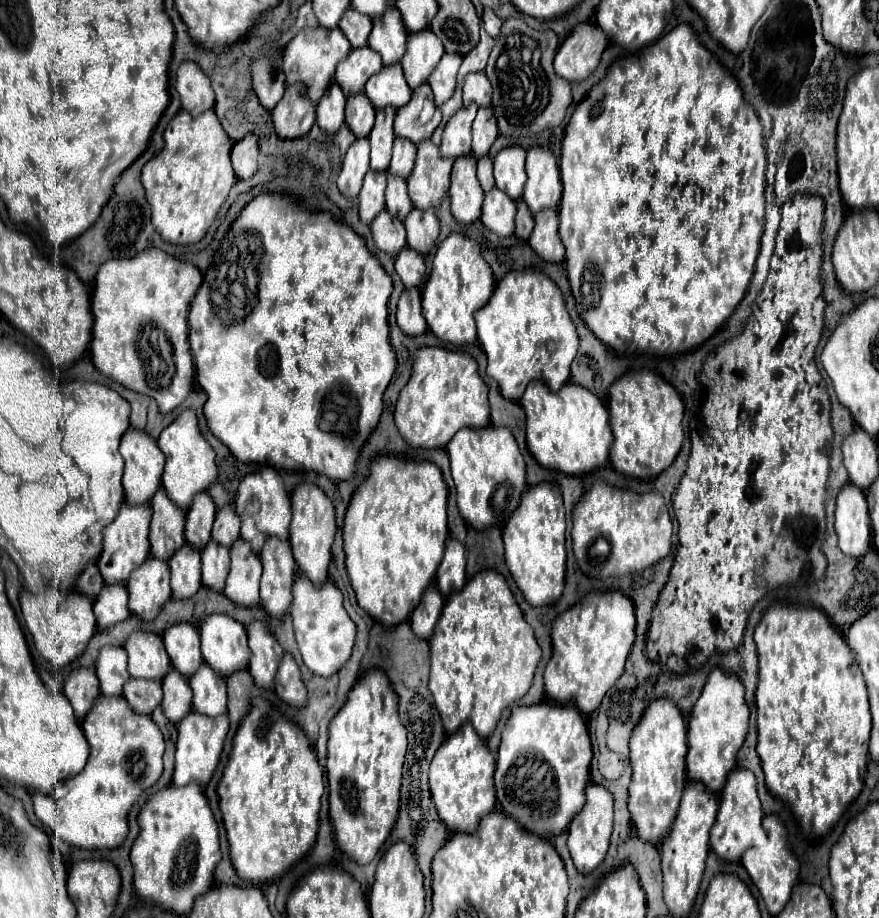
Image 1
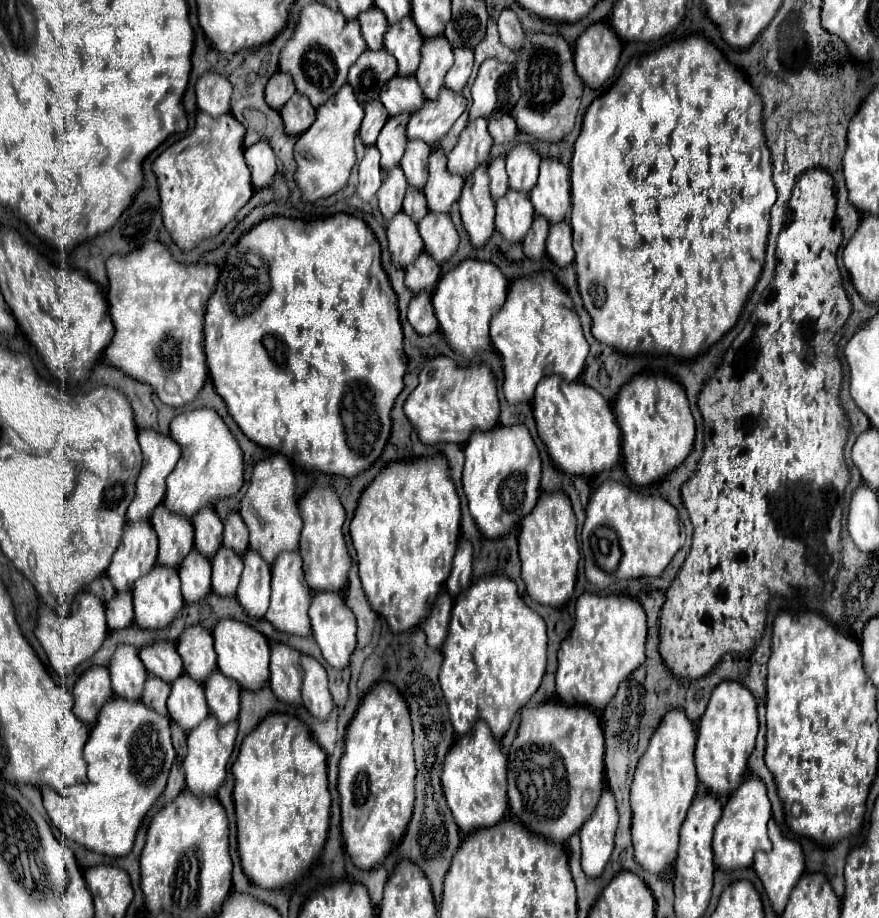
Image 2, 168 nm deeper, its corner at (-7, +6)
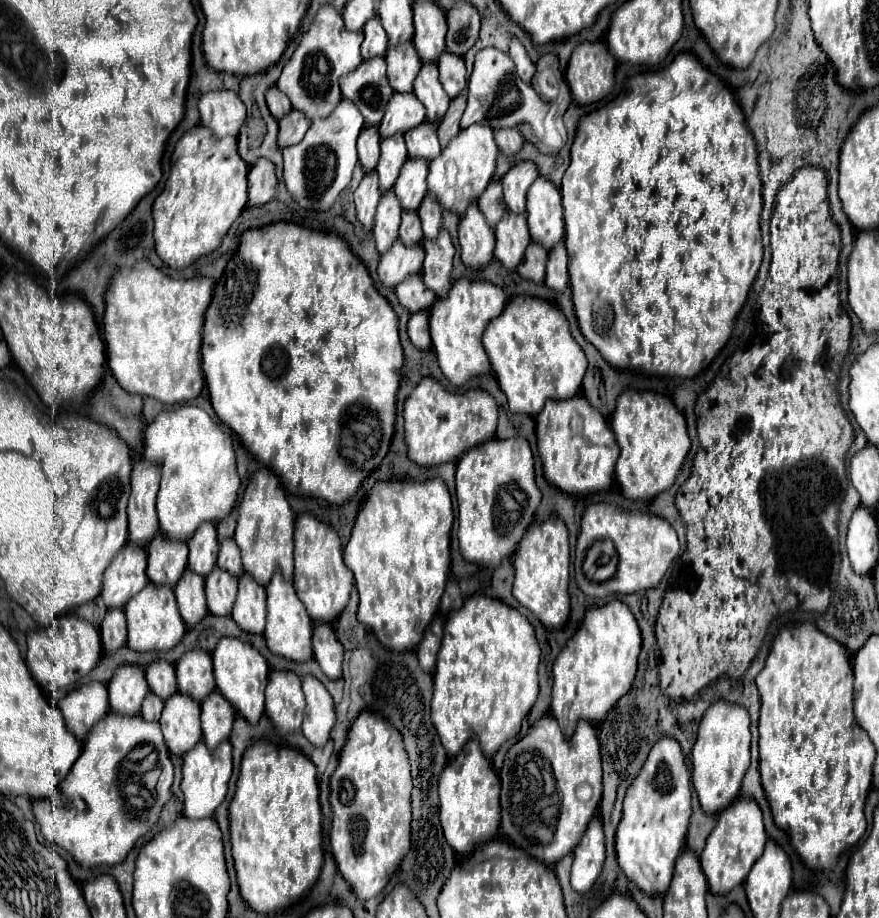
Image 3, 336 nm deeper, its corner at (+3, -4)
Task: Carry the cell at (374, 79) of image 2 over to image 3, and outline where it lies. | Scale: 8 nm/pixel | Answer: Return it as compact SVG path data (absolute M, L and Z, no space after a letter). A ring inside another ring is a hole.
M383 58L363 60L357 70L341 76L339 86L341 94L361 110L365 126L381 122L385 102L389 100L389 94L393 94L387 82L387 70Z

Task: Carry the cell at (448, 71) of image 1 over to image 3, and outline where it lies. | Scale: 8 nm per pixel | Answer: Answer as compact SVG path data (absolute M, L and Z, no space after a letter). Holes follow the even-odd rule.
M443 52L437 64L439 64L439 80L443 84L443 90L447 92L449 98L455 98L467 86L463 58Z

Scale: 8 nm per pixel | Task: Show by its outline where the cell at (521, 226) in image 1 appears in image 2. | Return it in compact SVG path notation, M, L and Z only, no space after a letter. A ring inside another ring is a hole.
M535 216L533 226L531 226L531 232L529 232L529 234L525 236L525 240L523 240L523 252L525 252L527 258L539 260L539 258L545 256L547 228L549 228L549 222L543 220L541 216Z

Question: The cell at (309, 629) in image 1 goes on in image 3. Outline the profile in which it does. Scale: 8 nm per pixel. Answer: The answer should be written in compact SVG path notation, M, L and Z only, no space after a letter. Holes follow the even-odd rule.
M315 624L313 628L313 656L319 662L323 674L331 680L341 678L343 646L335 636L331 624Z

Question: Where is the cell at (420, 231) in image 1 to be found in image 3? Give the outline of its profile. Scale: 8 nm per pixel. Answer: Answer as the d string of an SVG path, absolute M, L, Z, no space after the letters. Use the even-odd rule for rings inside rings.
M441 228L437 238L433 238L433 240L425 238L421 242L421 246L425 250L423 282L439 298L443 298L445 290L449 290L449 286L451 286L451 268L453 268L453 256L455 256L451 236L445 228Z

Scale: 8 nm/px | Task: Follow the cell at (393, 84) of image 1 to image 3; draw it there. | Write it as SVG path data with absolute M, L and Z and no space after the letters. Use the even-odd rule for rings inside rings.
M395 92L387 102L385 116L379 124L379 134L387 138L397 132L407 132L417 124L421 124L423 120L425 120L425 108L421 106L421 102L417 102L417 98L413 98L413 94L409 92L407 94Z

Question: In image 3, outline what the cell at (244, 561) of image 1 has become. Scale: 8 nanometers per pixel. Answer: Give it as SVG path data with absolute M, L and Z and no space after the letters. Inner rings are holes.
M247 572L239 576L239 592L231 616L245 632L261 634L265 630L265 588Z

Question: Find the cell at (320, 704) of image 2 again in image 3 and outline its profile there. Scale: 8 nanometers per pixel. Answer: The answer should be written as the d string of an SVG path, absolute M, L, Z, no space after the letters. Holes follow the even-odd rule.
M303 676L301 682L303 682L303 694L307 698L301 732L311 744L323 746L329 740L329 732L335 724L333 698L317 678Z

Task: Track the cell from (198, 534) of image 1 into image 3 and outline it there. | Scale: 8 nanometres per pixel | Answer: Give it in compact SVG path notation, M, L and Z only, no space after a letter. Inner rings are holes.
M213 522L201 524L197 528L197 534L193 534L193 538L187 540L187 544L189 544L189 568L201 576L209 574L209 570L213 570L217 562L219 550L215 524Z

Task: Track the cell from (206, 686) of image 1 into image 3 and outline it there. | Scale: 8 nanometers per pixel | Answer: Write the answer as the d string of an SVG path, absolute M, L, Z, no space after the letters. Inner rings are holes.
M213 690L207 698L201 700L203 742L209 746L209 750L215 750L221 740L229 738L233 718L235 708L221 696L219 690Z

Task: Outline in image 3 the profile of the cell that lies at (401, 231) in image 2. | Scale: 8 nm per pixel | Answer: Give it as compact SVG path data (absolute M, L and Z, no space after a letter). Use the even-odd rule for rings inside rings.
M399 238L391 244L391 248L381 254L377 274L381 282L389 288L395 288L409 274L419 274L423 262L421 244L405 244Z

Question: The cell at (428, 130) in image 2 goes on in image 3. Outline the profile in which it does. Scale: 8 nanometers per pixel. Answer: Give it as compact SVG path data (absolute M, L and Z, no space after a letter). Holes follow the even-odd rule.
M423 120L419 126L405 132L405 144L407 144L409 156L425 158L429 162L437 158L441 154L441 146L437 140L437 128L439 128L437 122Z

